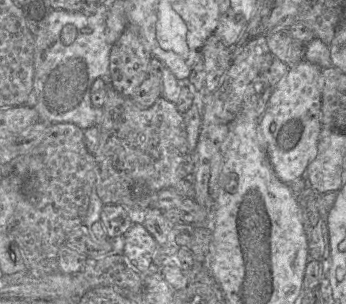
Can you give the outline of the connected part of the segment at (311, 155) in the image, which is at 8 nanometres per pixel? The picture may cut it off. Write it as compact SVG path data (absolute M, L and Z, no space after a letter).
M302 60L290 65L285 76L274 86L259 129L270 164L283 183L300 178L315 158L322 130L321 68Z

